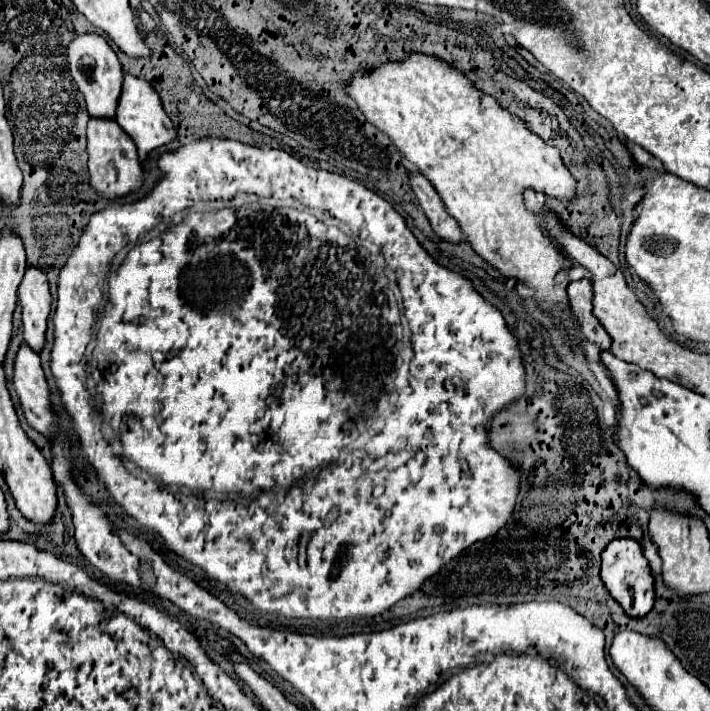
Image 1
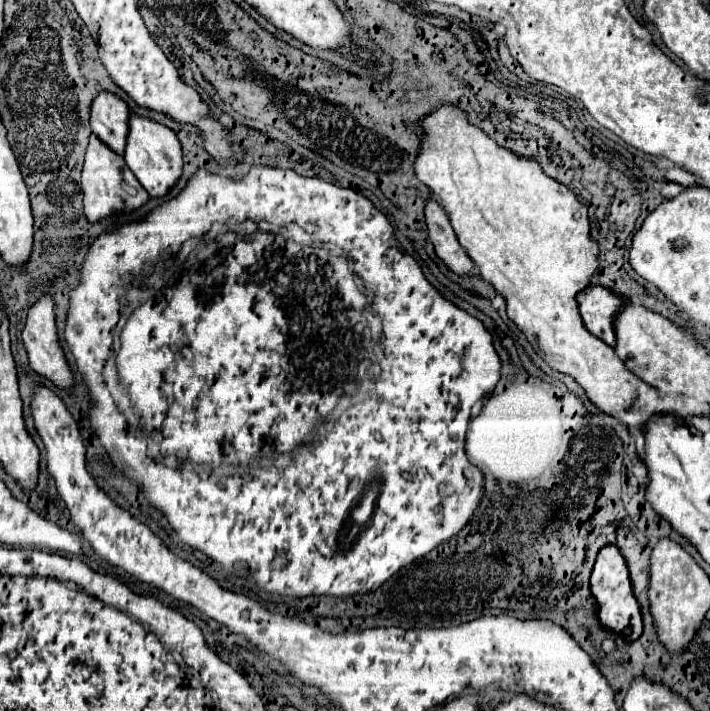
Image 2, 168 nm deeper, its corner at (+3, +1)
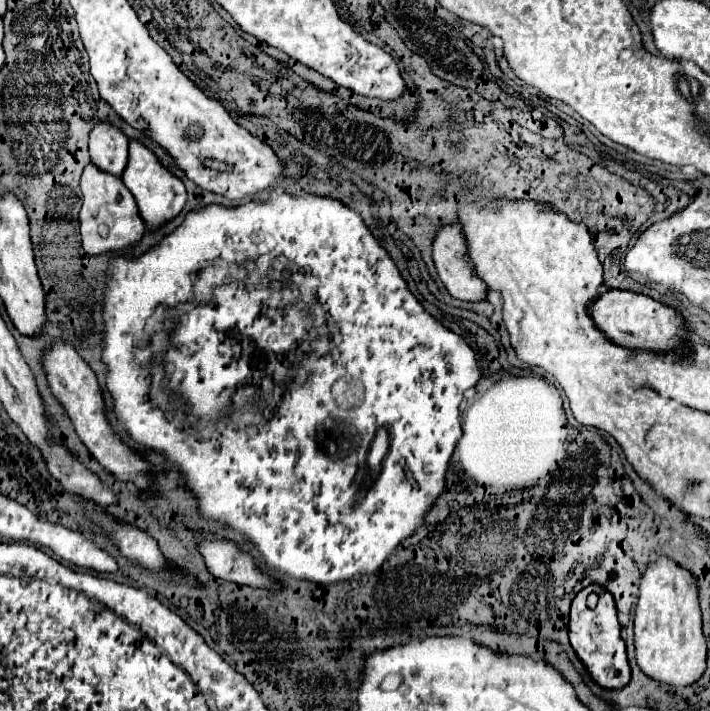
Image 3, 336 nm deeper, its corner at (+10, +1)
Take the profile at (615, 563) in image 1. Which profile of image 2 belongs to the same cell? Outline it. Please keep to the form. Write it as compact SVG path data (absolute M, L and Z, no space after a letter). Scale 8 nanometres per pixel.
M604 546L600 550L594 570L592 570L592 578L590 578L590 592L598 604L598 622L602 628L624 636L626 642L634 642L634 638L640 638L640 634L642 634L640 606L638 606L634 592L632 592L626 560L616 546Z

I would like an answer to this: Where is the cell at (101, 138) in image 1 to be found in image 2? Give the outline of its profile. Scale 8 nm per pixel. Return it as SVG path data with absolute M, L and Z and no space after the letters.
M90 136L90 144L86 150L86 162L82 170L82 192L84 192L84 216L90 224L102 222L104 218L112 218L116 214L130 214L150 200L148 192L134 178L124 158L112 152L96 136Z

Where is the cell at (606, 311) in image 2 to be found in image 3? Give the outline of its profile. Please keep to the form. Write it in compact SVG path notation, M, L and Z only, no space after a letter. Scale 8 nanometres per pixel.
M627 290L603 292L601 298L591 302L589 316L605 338L609 338L617 346L625 346L625 348L673 350L675 346L679 346L687 338L685 324L673 308L659 304L649 296L627 292Z

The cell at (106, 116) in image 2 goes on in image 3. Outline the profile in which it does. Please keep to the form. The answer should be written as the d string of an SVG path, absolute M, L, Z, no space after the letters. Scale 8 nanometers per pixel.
M95 122L89 132L89 154L91 162L105 172L121 176L127 166L127 144L125 134L111 122Z

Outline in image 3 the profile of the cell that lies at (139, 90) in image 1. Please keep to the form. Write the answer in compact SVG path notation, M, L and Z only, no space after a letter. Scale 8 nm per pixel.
M129 140L129 162L123 172L123 182L133 192L139 214L151 230L161 226L165 220L177 216L185 206L187 194L183 182L167 166L163 166L163 162L157 158L153 150L143 146L139 140Z

